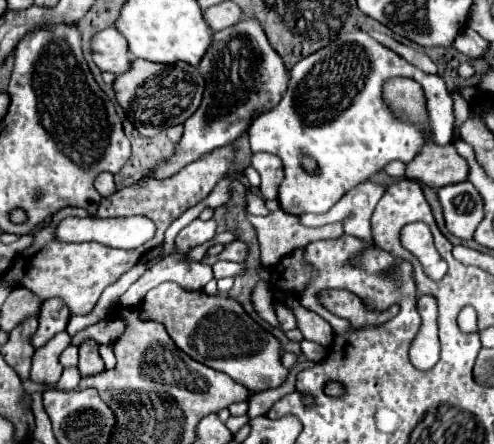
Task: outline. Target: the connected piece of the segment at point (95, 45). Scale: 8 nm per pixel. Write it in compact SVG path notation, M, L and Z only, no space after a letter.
M106 28L98 32L92 40L92 58L96 66L104 72L122 74L128 72L130 60L128 60L128 42L116 28Z

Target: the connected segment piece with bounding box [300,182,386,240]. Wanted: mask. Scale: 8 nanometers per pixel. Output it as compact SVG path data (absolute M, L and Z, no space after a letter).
M362 182L354 190L342 196L342 200L332 206L326 214L314 216L314 214L304 214L300 216L300 222L304 226L324 226L330 222L340 220L344 226L346 234L352 234L362 240L372 240L370 234L370 216L374 212L374 206L378 200L384 196L384 186L382 184L370 184Z

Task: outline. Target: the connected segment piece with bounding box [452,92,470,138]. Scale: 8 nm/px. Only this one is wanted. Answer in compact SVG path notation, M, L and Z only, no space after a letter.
M452 92L452 98L454 98L454 116L456 116L456 138L458 138L458 126L462 122L466 122L470 118L470 104L464 102L464 98L460 94L454 94Z

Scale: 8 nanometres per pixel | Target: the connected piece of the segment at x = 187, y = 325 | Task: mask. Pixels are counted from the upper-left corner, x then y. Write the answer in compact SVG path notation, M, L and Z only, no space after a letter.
M160 284L146 294L140 316L142 320L164 324L166 332L182 352L214 370L226 372L252 394L278 388L288 378L288 368L280 362L280 342L228 296L208 296L204 290L184 290L178 284Z

